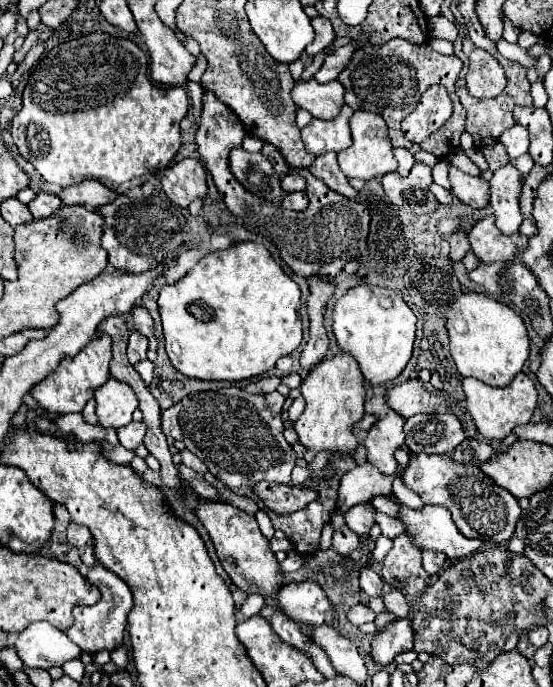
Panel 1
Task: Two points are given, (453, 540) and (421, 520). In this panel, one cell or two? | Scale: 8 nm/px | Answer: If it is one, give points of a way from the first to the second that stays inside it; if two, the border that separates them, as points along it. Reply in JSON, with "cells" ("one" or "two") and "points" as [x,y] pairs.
{"cells":"one","points":[[439,525]]}

